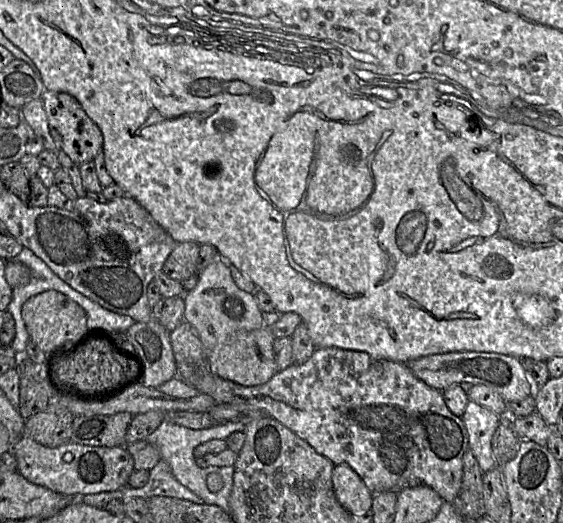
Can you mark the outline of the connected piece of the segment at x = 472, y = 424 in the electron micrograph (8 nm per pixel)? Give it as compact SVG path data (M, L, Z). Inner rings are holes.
M468 401L462 420L469 436L469 449L473 452L482 472L496 466L492 455L492 437L500 423L500 417L488 408Z

